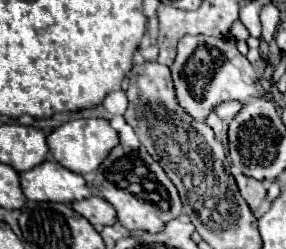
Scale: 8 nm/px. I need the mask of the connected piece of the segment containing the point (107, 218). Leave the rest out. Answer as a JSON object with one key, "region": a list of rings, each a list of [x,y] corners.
{"region":[[[91,196],[87,200],[79,200],[71,204],[75,212],[79,212],[81,216],[85,216],[93,226],[111,226],[117,222],[117,212],[115,208],[99,198],[99,196]]]}

